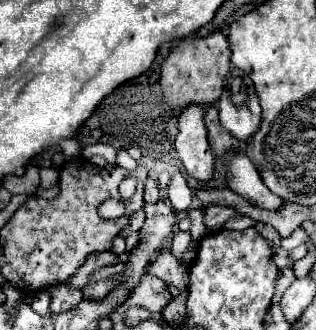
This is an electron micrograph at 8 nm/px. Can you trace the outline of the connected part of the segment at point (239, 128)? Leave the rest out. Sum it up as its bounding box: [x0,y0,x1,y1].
[216,67,260,141]

